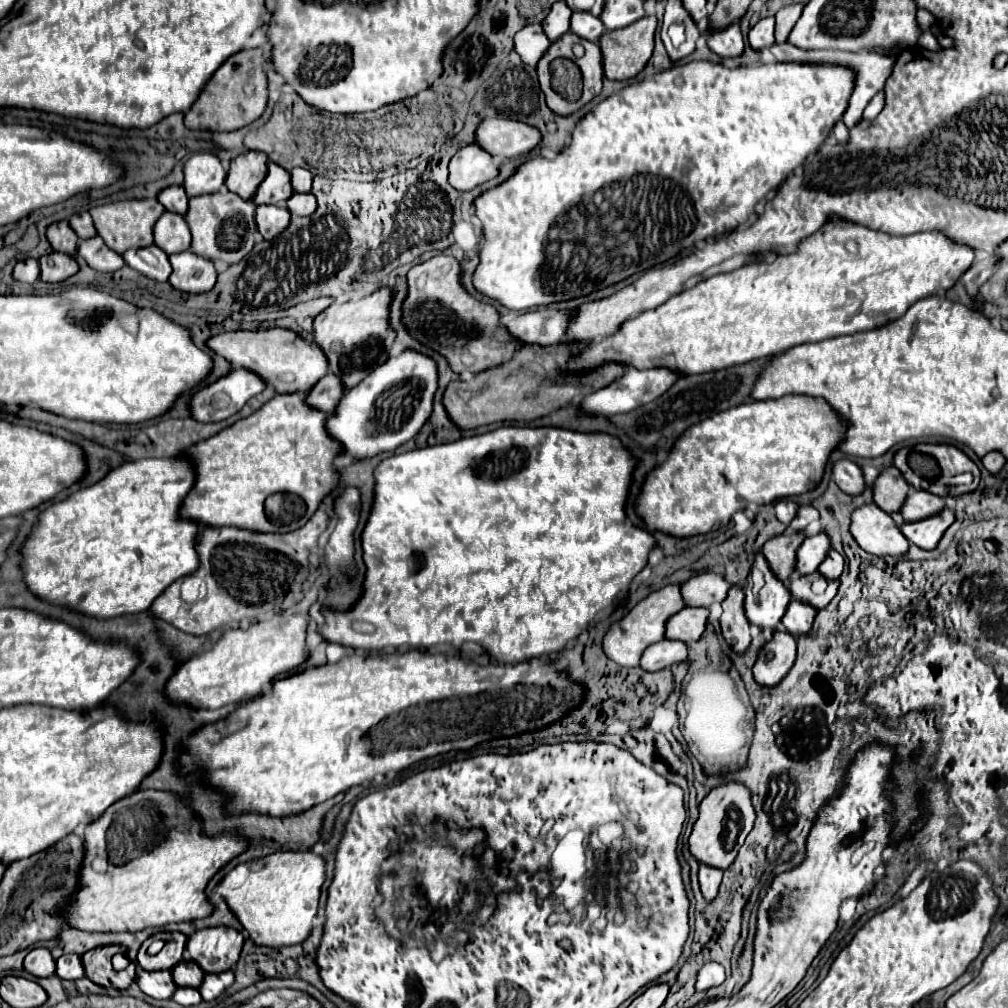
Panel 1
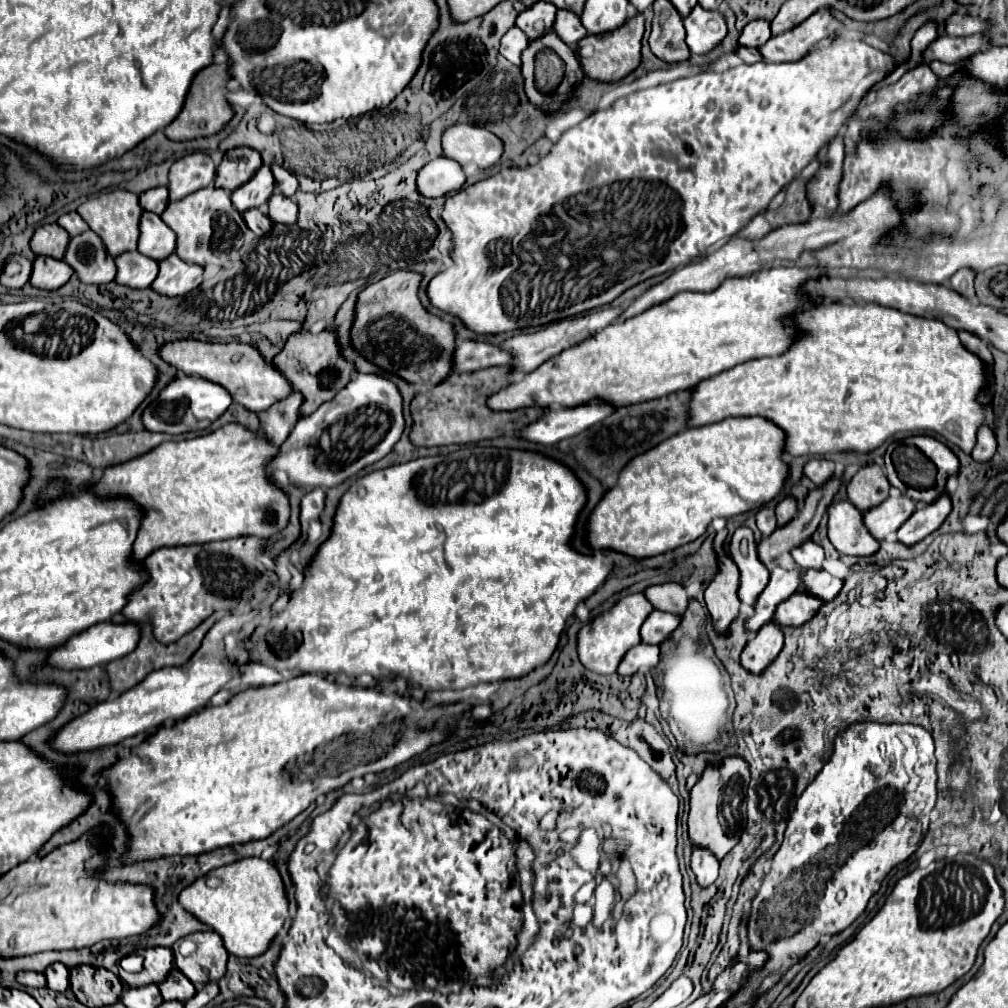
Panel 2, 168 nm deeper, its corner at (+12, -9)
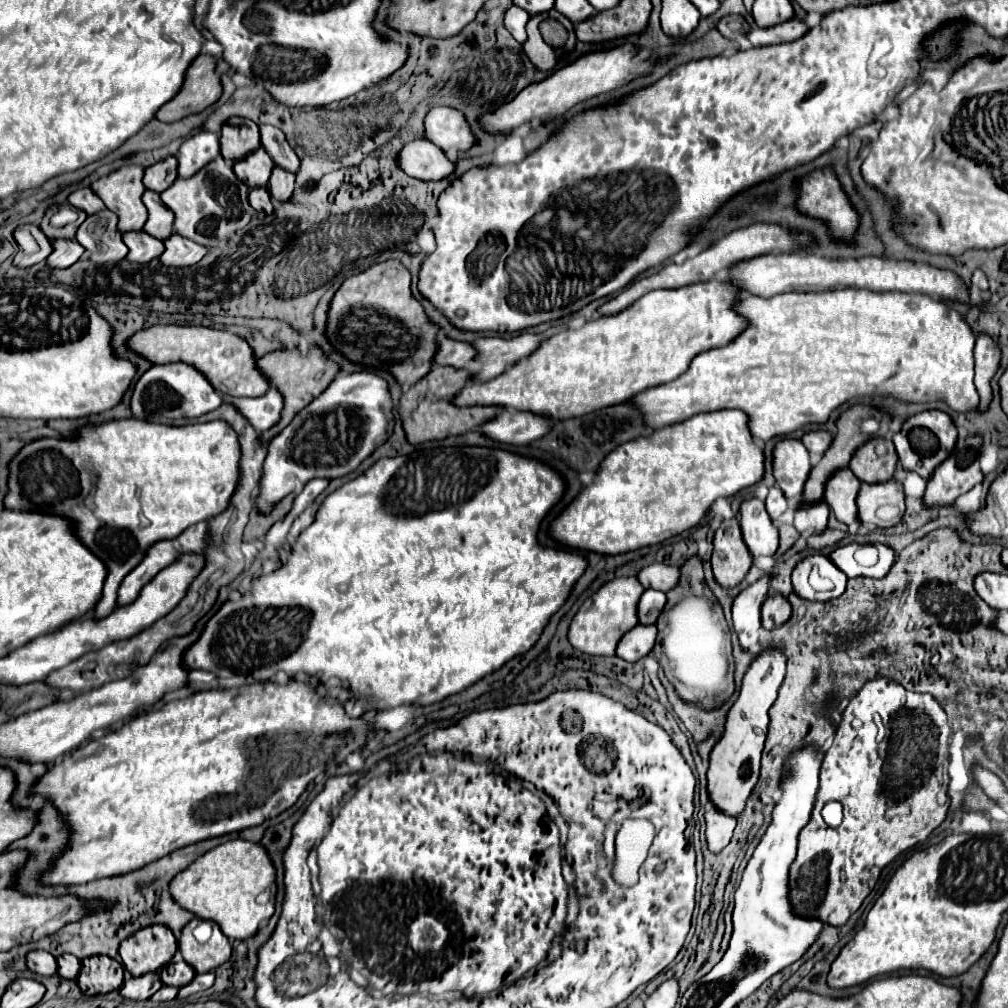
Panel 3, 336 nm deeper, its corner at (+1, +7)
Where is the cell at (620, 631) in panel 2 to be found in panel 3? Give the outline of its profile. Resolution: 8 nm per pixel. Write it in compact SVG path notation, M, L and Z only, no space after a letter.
M635 576L615 578L603 584L599 590L591 594L591 598L579 608L573 616L569 626L569 644L585 654L599 654L599 656L615 656L615 648L619 638L633 626L639 624L637 620L637 602L643 594L643 588Z

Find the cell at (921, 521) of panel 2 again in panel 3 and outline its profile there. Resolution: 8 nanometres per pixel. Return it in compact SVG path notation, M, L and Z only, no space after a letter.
M981 434L959 436L953 452L947 460L937 466L937 472L929 478L923 502L933 504L953 504L961 494L969 492L975 484L983 482L983 472L979 468L979 454L983 446Z

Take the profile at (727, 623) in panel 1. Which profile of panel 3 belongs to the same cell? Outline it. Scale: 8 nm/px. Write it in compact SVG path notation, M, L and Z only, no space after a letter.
M737 518L723 520L715 530L711 566L717 582L725 588L737 586L751 568L749 548L743 544L741 526Z

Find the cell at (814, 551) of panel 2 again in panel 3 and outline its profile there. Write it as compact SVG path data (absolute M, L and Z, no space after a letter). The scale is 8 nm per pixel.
M825 502L797 504L793 508L793 526L799 532L813 528L817 534L821 534L827 528L827 516L829 516L829 506Z

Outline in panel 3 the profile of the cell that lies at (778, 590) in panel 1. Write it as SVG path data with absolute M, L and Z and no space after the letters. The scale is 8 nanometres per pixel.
M749 498L741 502L741 530L753 556L773 556L779 546L779 532L769 520L765 502Z

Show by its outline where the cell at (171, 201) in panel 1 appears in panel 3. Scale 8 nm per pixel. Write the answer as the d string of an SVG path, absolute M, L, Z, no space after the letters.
M167 156L161 162L145 168L143 184L147 190L163 192L173 184L175 178L177 178L177 160L173 156Z

